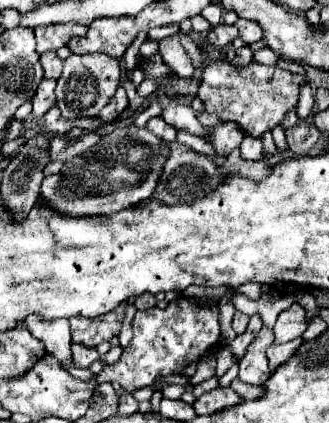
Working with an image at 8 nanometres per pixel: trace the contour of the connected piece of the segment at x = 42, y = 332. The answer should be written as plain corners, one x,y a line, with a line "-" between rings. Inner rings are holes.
30,316
26,320
26,326
30,330
30,334
34,338
38,338
44,346
46,352
56,356
64,366
68,366
68,362
72,362
72,354
70,354
70,324
68,320
50,320
50,322
42,322
38,316

